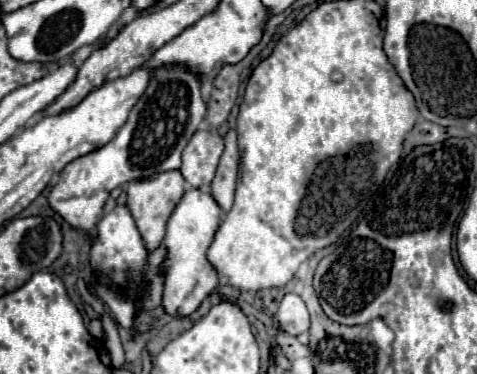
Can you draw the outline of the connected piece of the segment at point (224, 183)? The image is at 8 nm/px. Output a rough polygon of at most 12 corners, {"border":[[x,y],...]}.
{"border":[[237,131],[225,133],[211,193],[223,211],[231,209],[237,171]]}

